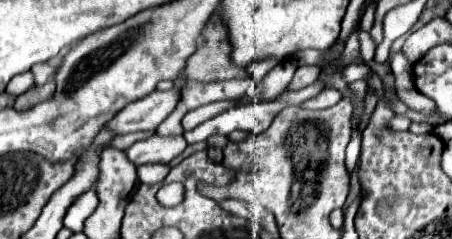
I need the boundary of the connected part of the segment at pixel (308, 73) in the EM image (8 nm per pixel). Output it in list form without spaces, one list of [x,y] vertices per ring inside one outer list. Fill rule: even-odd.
[[[315,65],[298,67],[292,79],[292,85],[288,85],[290,91],[302,89],[308,85],[312,85],[320,77],[320,69]]]

